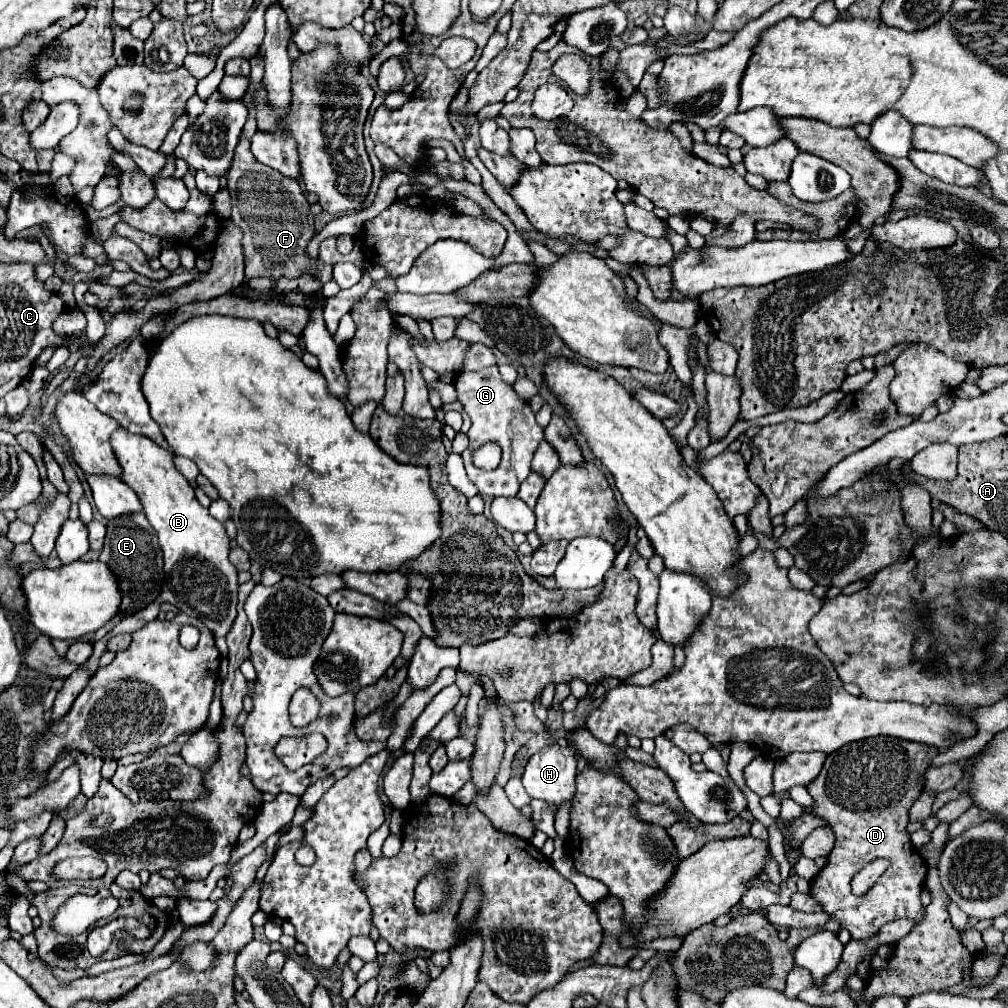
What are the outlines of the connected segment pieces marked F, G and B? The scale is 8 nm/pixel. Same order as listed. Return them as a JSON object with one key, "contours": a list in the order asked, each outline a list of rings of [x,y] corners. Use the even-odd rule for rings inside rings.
{"contours":[[[[240,136],[234,150],[234,160],[228,170],[228,192],[232,198],[230,220],[242,228],[244,276],[246,278],[298,278],[300,274],[314,274],[318,280],[332,280],[332,266],[306,256],[306,246],[314,236],[314,216],[298,182],[262,166],[250,154],[250,140]]],[[[498,366],[484,368],[480,372],[460,372],[456,376],[454,386],[458,390],[458,400],[472,420],[472,428],[468,430],[470,446],[466,448],[466,452],[462,452],[468,478],[478,486],[482,496],[516,496],[520,484],[530,474],[532,454],[544,438],[544,430],[536,424],[530,404],[518,398],[510,384],[502,382]],[[486,442],[498,442],[502,448],[502,462],[494,472],[478,470],[472,464],[472,452]]],[[[118,428],[110,440],[124,472],[122,478],[138,494],[144,514],[156,530],[164,552],[166,578],[160,600],[202,620],[216,638],[226,636],[236,618],[238,572],[228,560],[230,538],[226,536],[224,524],[212,518],[208,508],[196,500],[194,488],[172,464],[172,452],[162,450],[158,444],[150,442],[150,438],[134,436],[122,428]]]]}

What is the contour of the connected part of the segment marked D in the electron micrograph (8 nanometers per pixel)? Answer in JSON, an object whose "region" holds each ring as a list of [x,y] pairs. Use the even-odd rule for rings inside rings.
{"region":[[[890,736],[866,738],[866,740],[850,742],[842,746],[840,750],[836,750],[834,754],[828,754],[820,776],[812,780],[812,784],[808,786],[810,796],[816,800],[816,806],[812,808],[812,812],[816,816],[826,818],[836,834],[836,844],[828,856],[828,864],[810,882],[810,894],[822,904],[822,908],[828,914],[832,914],[832,918],[836,918],[842,924],[842,928],[850,932],[854,940],[870,940],[872,936],[880,932],[880,928],[886,922],[892,922],[896,918],[914,918],[916,922],[924,918],[920,892],[924,890],[928,868],[920,852],[914,846],[910,850],[910,836],[906,832],[906,826],[910,822],[908,810],[912,808],[920,792],[924,790],[924,774],[936,754],[938,754],[938,748],[928,744],[918,744],[918,742],[890,738]],[[876,858],[890,860],[890,866],[865,895],[852,894],[850,882],[854,874]]]}

